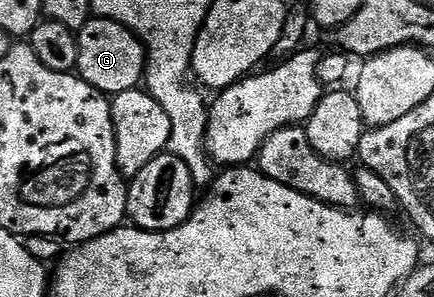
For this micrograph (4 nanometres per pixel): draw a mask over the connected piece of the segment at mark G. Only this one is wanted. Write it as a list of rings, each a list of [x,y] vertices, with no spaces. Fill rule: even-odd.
[[[94,18],[77,33],[79,62],[77,72],[92,88],[112,98],[138,87],[145,78],[145,45],[131,29],[113,20]]]

